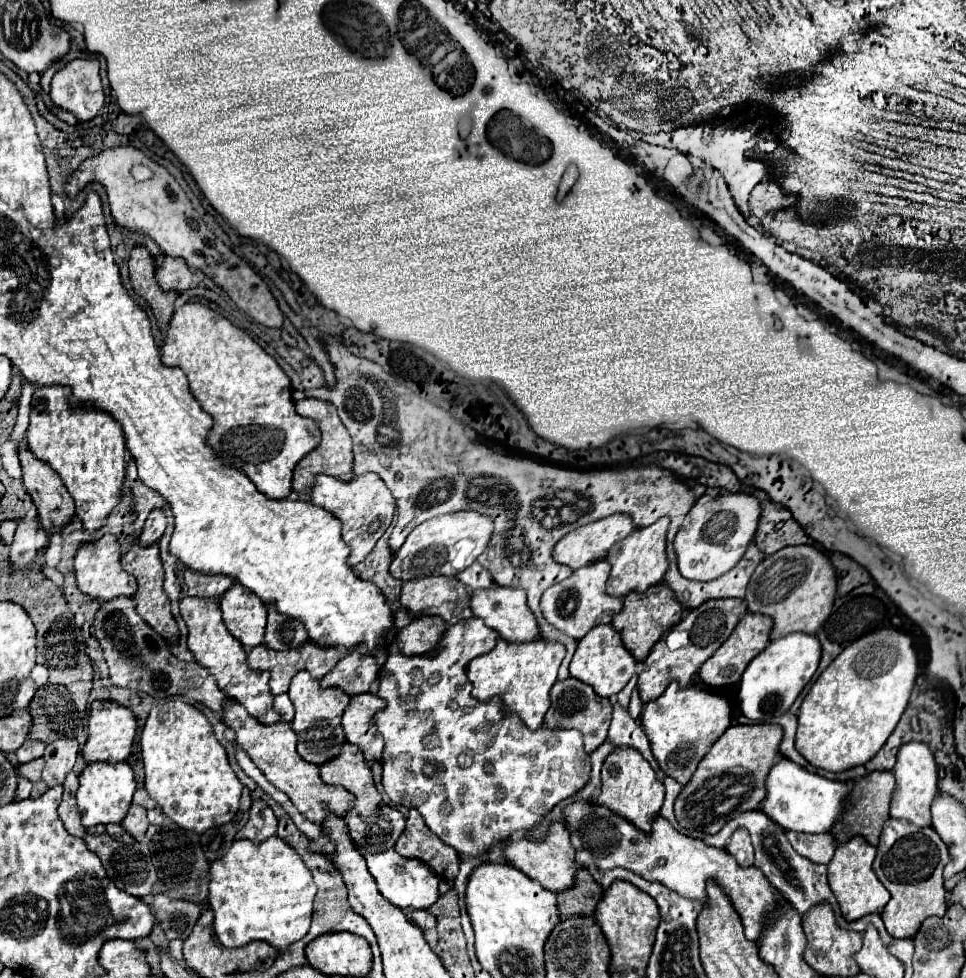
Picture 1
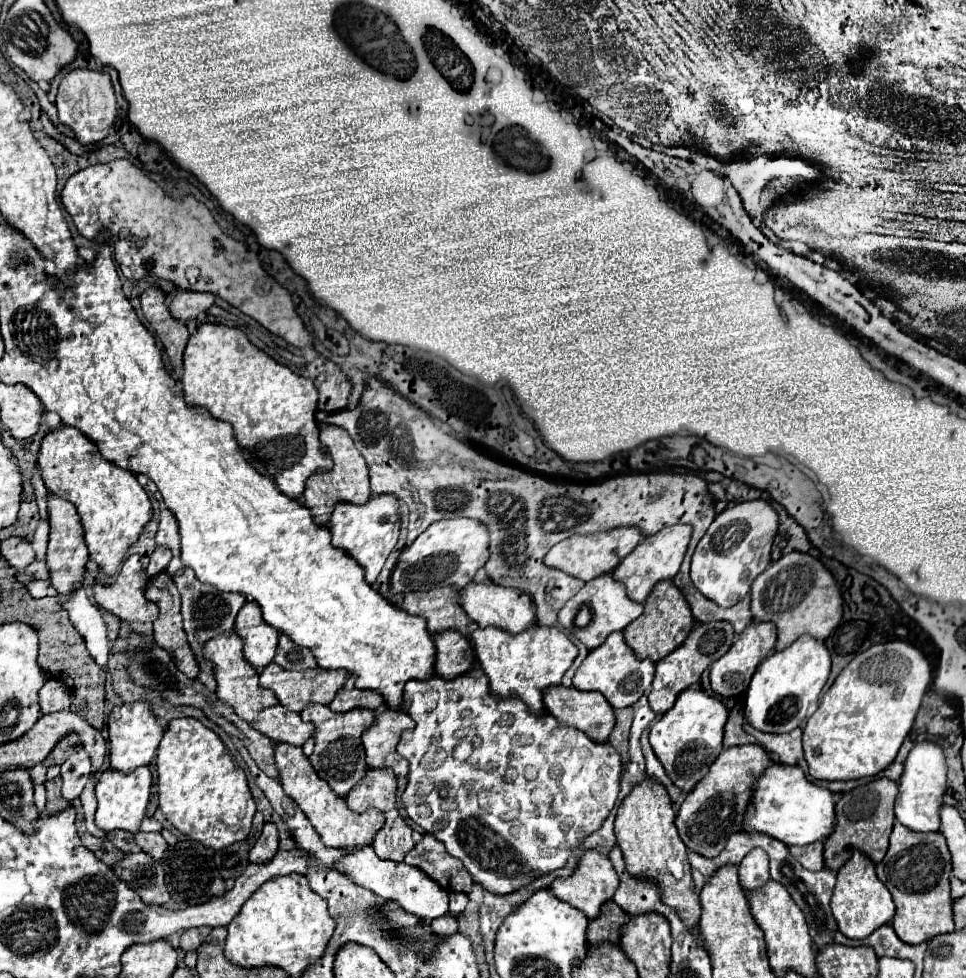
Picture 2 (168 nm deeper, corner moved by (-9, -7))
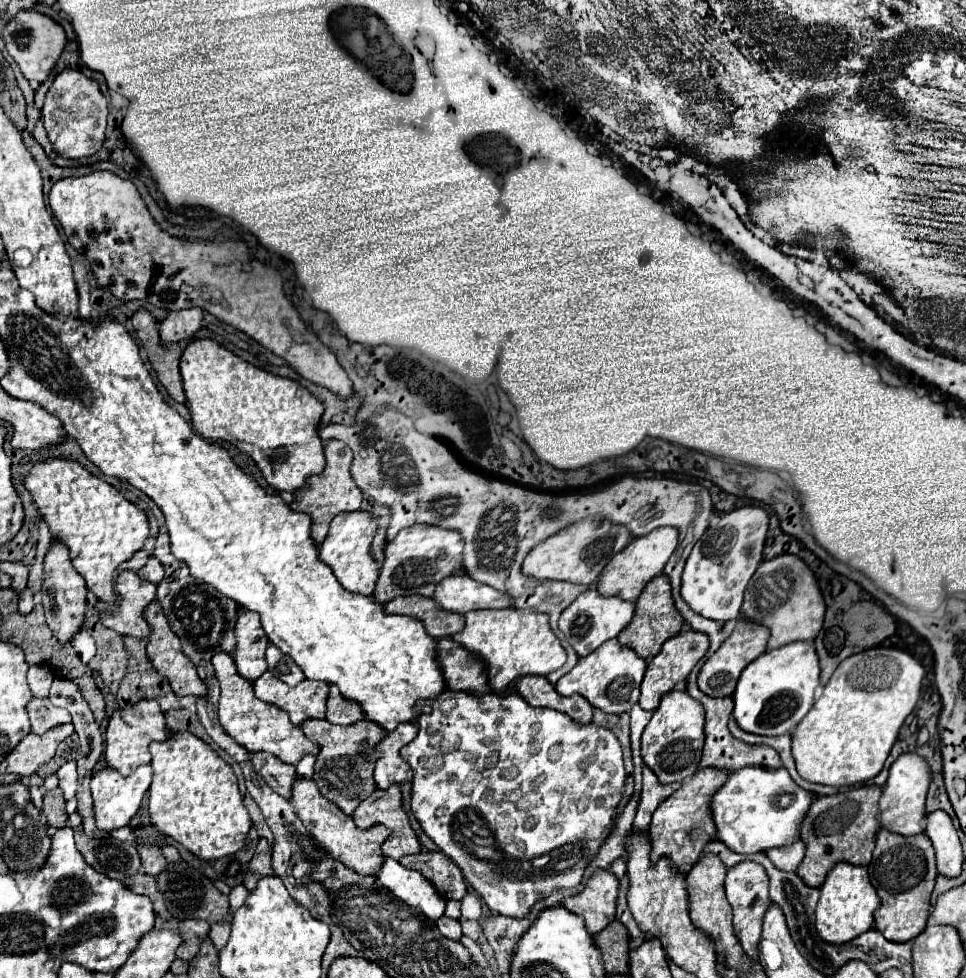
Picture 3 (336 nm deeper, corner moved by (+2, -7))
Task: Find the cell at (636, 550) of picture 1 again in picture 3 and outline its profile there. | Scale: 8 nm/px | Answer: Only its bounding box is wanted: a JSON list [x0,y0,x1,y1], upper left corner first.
[597,527,677,603]

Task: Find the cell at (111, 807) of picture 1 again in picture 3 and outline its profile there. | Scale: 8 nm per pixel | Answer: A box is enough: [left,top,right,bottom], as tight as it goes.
[91,765,151,831]

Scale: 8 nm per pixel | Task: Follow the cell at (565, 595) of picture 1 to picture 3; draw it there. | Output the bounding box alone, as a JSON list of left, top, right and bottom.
[559,587,635,657]

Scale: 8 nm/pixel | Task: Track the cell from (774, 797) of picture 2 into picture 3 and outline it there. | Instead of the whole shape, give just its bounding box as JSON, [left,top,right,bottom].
[711,767,813,853]

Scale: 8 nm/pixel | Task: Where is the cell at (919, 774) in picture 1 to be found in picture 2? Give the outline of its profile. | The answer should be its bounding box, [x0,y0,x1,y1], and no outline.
[896,741,946,833]

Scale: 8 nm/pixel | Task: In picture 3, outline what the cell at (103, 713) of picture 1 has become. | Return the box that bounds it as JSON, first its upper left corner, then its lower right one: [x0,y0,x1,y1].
[105,701,167,777]

